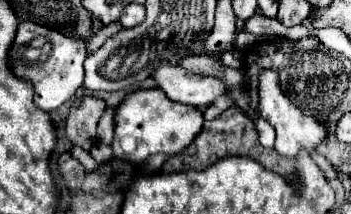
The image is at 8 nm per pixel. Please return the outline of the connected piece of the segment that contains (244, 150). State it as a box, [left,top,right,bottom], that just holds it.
[184,108,294,174]

